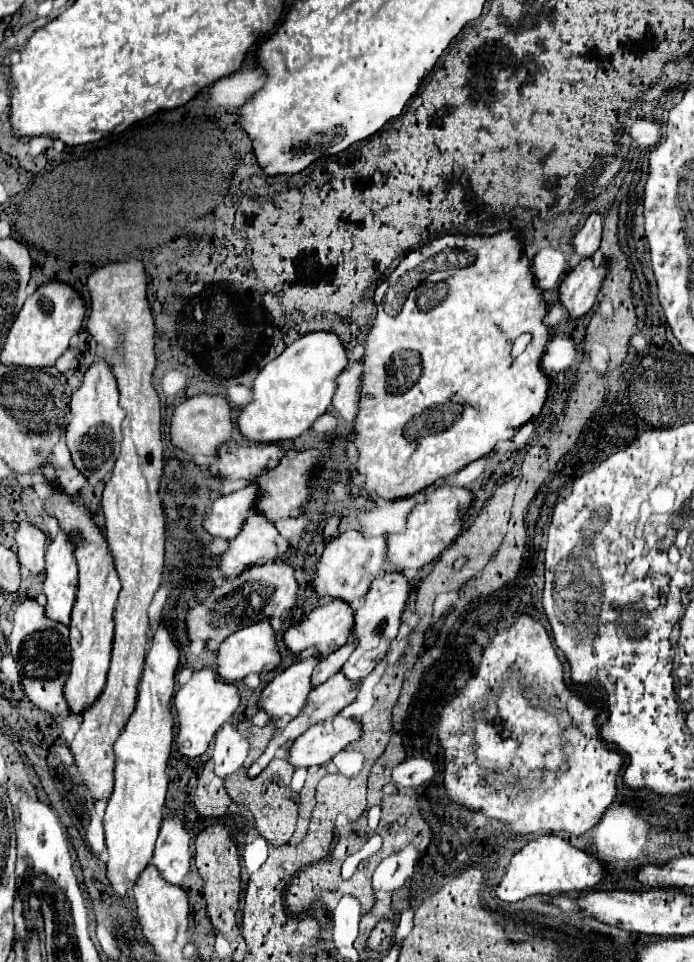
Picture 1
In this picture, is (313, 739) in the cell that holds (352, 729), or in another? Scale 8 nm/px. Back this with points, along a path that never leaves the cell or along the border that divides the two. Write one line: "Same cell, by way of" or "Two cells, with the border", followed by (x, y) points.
Same cell, by way of (332, 737)

